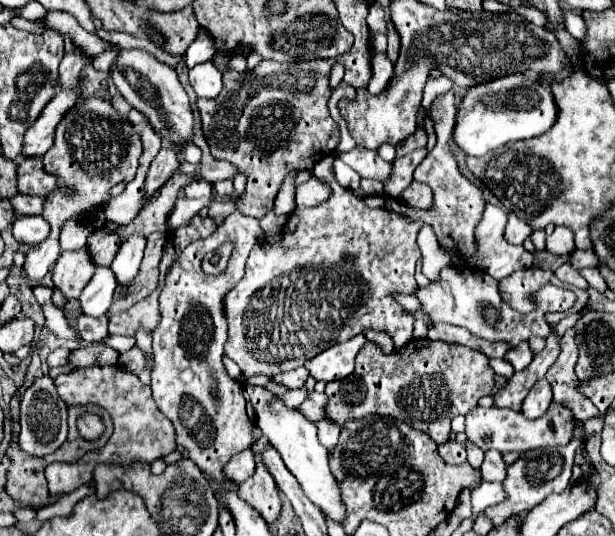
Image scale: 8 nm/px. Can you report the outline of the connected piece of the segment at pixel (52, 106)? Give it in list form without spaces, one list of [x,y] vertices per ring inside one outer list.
[[[59,91],[41,111],[39,119],[29,127],[23,141],[23,157],[43,157],[55,141],[55,129],[63,113],[73,107],[79,91]]]

